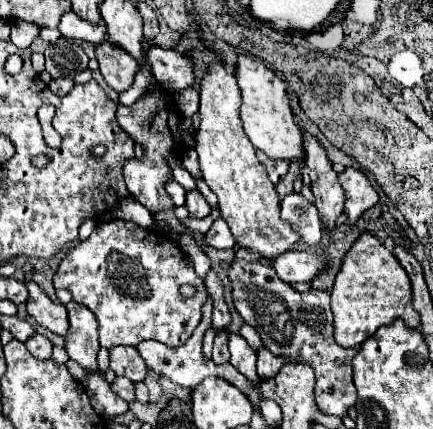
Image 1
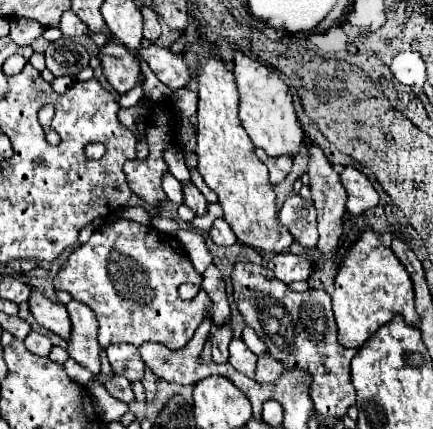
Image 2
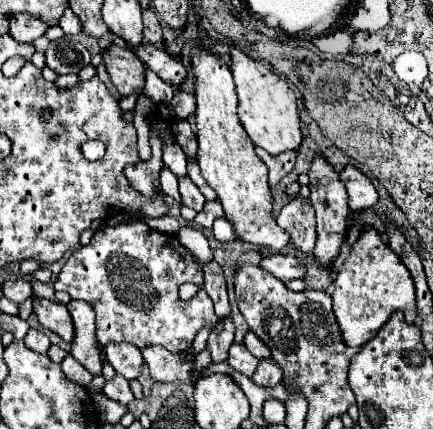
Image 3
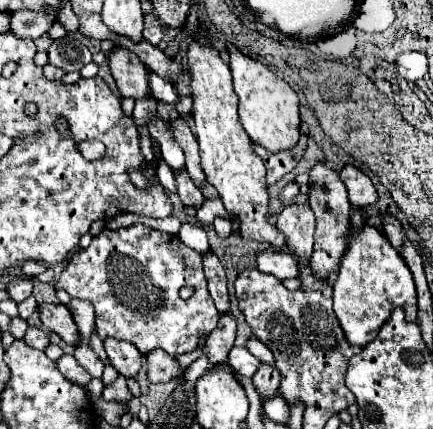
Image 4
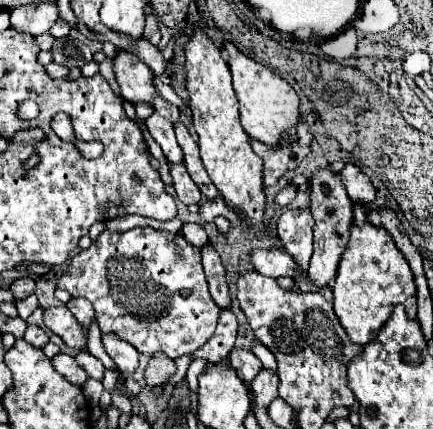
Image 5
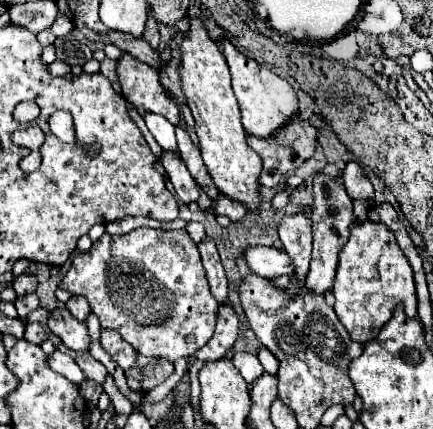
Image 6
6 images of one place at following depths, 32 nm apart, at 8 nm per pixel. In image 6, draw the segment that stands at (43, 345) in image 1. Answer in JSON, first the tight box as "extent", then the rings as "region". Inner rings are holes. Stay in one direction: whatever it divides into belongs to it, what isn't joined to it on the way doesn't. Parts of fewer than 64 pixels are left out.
{"extent":[24,322,46,344],"region":[[[28,322],[28,324],[26,324],[26,334],[24,334],[24,338],[26,338],[28,342],[40,344],[40,342],[46,340],[46,332],[44,332],[44,328],[42,328],[40,322]]]}

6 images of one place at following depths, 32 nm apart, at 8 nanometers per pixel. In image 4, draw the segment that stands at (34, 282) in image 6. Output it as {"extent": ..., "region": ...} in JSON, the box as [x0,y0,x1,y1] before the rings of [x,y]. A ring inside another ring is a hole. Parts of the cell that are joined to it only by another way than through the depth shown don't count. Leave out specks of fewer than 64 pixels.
{"extent":[8,278,32,302],"region":[[[18,278],[18,280],[12,280],[10,284],[8,284],[8,294],[10,294],[10,298],[14,300],[14,302],[22,302],[22,300],[26,300],[30,294],[32,294],[32,280],[28,280],[28,278]]]}

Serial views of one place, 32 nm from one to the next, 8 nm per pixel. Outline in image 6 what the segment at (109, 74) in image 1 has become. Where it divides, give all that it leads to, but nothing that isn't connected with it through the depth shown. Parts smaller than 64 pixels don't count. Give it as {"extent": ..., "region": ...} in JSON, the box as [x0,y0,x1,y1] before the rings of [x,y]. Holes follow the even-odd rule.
{"extent":[118,54,180,126],"region":[[[122,54],[118,60],[118,78],[122,84],[122,94],[136,106],[146,108],[148,112],[160,114],[166,120],[170,120],[174,126],[178,126],[180,110],[176,102],[168,98],[164,92],[164,86],[160,82],[160,74],[156,68]]]}

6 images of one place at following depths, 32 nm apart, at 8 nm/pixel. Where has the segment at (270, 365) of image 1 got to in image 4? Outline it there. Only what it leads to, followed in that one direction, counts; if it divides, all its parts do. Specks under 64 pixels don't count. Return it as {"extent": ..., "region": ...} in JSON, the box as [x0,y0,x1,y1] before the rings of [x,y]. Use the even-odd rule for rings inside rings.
{"extent":[252,364,280,404],"region":[[[262,364],[258,368],[258,372],[252,376],[254,388],[256,392],[262,396],[262,404],[272,400],[278,394],[278,386],[280,386],[280,372],[276,372],[276,368]]]}

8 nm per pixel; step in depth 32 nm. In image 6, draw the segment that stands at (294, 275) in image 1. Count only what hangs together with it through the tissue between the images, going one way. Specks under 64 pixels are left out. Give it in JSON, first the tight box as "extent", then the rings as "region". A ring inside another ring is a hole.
{"extent":[244,246,292,278],"region":[[[248,246],[244,248],[244,258],[252,274],[264,278],[276,278],[282,274],[292,274],[292,262],[284,250],[268,246]]]}

